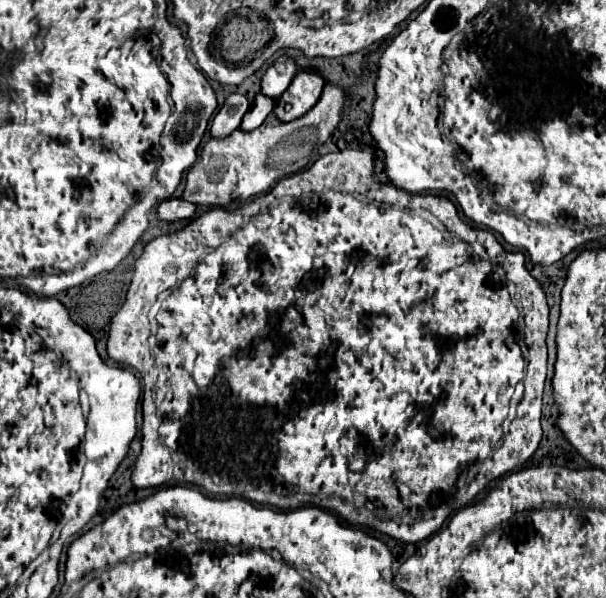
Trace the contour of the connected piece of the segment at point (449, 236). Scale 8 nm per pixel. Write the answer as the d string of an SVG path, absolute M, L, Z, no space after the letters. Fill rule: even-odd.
M345 149L345 151L337 151L337 153L329 153L329 155L323 155L321 159L317 159L313 163L313 167L301 171L301 173L295 173L291 177L285 177L281 179L271 191L267 191L265 195L259 195L255 199L251 199L249 203L245 203L243 207L235 209L235 211L227 211L227 209L221 209L221 207L213 207L209 209L207 213L203 213L201 217L189 221L183 229L177 229L173 233L167 233L167 235L161 235L153 241L149 241L141 253L141 257L137 259L135 263L135 275L133 275L133 281L131 281L131 287L127 291L127 299L123 303L123 307L117 311L117 315L111 319L111 331L109 331L109 341L107 341L107 353L113 361L121 363L121 365L127 365L127 367L137 368L137 371L141 373L143 377L142 390L142 414L145 423L142 423L141 427L141 453L139 457L135 459L135 465L133 465L133 475L131 475L131 481L135 487L139 489L149 489L149 487L163 487L163 485L187 485L191 483L191 479L187 477L189 473L193 473L193 485L205 489L209 495L215 495L215 497L241 497L241 499L247 499L251 503L259 503L259 505L269 505L269 507L277 507L277 509L297 509L297 507L303 507L303 505L315 505L315 507L321 507L321 509L329 509L329 511L337 511L339 517L343 517L347 523L355 525L355 527L369 527L369 529L375 529L379 533L385 533L397 541L403 541L403 543L415 543L415 541L421 541L425 537L429 537L431 533L435 533L443 521L455 513L457 509L465 507L469 501L475 499L477 493L481 493L489 481L517 469L519 465L523 465L539 447L541 443L541 437L543 437L543 431L541 428L541 416L543 406L543 385L545 385L545 373L547 373L547 345L545 345L545 339L547 339L547 317L549 317L549 305L547 305L547 297L545 297L545 291L541 289L539 281L527 271L527 263L525 255L520 252L501 252L499 250L489 250L489 256L487 257L487 237L489 237L489 231L483 231L483 229L473 229L471 225L467 225L465 221L461 221L459 213L457 213L457 207L447 199L447 197L441 197L441 195L411 195L399 187L395 187L393 183L381 183L375 179L375 155L371 151L353 151L353 149ZM493 263L503 263L503 271L505 271L505 277L501 275L499 267L493 265ZM511 295L515 295L515 299L523 305L523 313L525 313L525 341L527 341L527 347L529 347L529 359L525 359L525 341L523 341L523 333L521 333L521 327L519 327L519 309L517 305L513 303ZM219 299L225 299L229 303L221 303ZM217 359L225 359L223 361L223 367L217 367ZM525 376L525 395L523 395L523 401L517 405L517 413L515 413L515 419L511 421L509 425L509 433L505 435L503 431L503 423L507 421L509 417L509 407L511 407L511 397L513 397L513 391L517 387L517 383L522 381ZM359 389L375 389L373 393L375 395L367 395L367 399L359 401Z

